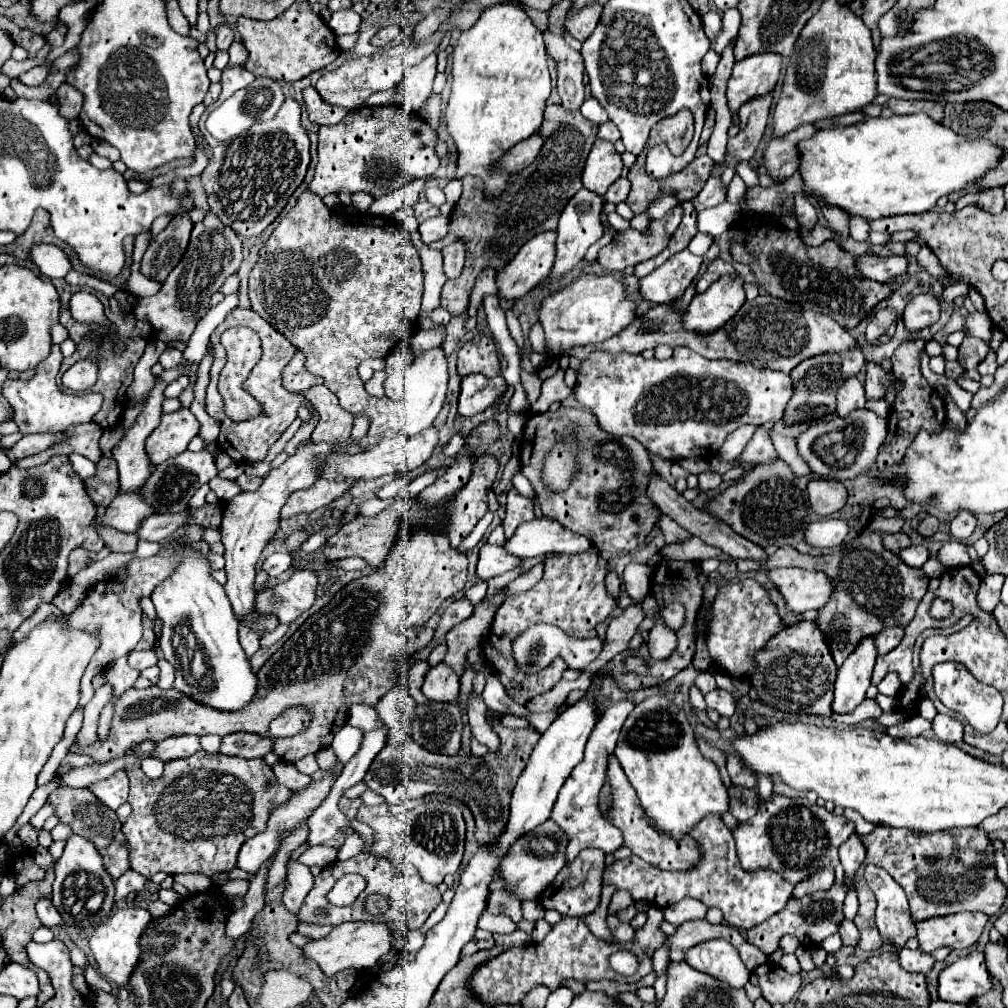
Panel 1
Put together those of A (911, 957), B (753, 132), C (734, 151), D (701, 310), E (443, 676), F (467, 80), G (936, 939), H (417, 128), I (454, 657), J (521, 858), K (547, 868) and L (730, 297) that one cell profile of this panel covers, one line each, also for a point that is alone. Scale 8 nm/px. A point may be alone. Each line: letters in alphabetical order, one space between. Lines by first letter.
A
B C
D L
E
F
G
H
I
J K

